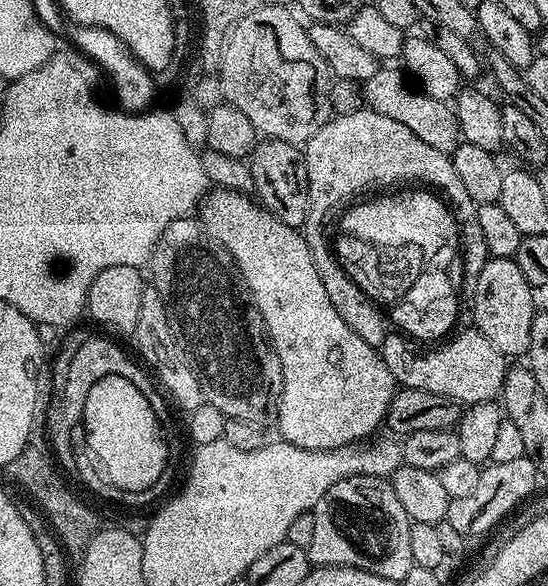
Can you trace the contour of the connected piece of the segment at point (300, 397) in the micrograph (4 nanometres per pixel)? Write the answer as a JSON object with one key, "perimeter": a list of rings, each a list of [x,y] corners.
{"perimeter":[[[227,188],[207,191],[200,205],[200,213],[201,212],[200,223],[202,227],[205,228],[206,233],[209,234],[217,244],[224,245],[228,250],[228,254],[232,254],[234,264],[238,267],[238,273],[242,275],[242,281],[250,290],[250,299],[254,301],[259,314],[262,316],[262,322],[266,325],[270,343],[274,345],[276,354],[280,358],[280,366],[282,367],[282,393],[280,394],[280,402],[278,403],[276,428],[282,431],[281,439],[287,444],[295,444],[301,448],[307,448],[308,450],[332,450],[333,448],[354,446],[359,442],[365,441],[367,438],[373,437],[375,435],[373,432],[376,431],[378,427],[380,429],[383,427],[386,419],[386,411],[394,397],[396,391],[394,379],[388,370],[388,366],[384,366],[381,351],[371,346],[368,342],[364,342],[364,338],[360,338],[360,334],[354,333],[353,330],[348,330],[348,325],[344,323],[344,318],[340,318],[340,314],[336,314],[332,302],[328,302],[328,290],[324,290],[324,282],[320,282],[320,274],[316,270],[314,255],[310,253],[310,248],[306,244],[305,235],[303,235],[299,229],[280,222],[280,218],[276,218],[270,211],[262,207],[261,203],[251,199],[249,195],[233,192]]]}

